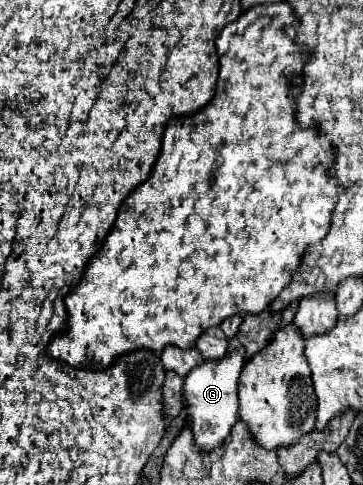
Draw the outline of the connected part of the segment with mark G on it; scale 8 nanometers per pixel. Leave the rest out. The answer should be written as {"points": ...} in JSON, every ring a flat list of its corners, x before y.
{"points":[[239,346,233,352,227,352,219,362,203,362,195,366,183,386,183,396,187,404,187,420,191,422,191,430,195,436,195,444,201,450,213,450,217,448,229,434,231,426,237,422,237,384,239,374,245,364,245,348]]}

